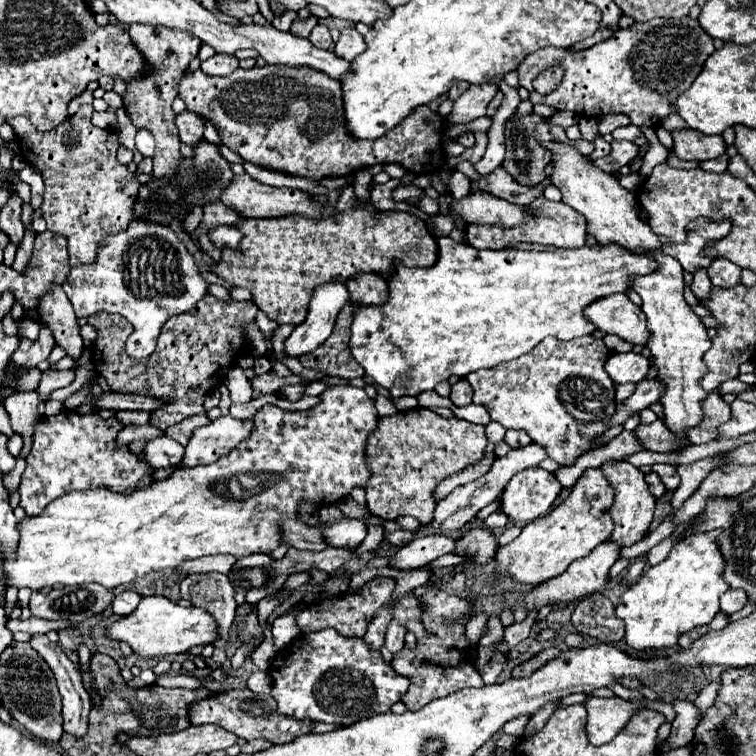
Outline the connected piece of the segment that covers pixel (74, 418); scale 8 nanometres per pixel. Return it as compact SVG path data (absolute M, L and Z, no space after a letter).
M62 411L52 417L42 417L36 423L32 451L26 457L28 467L20 481L20 507L26 515L38 515L44 507L70 491L86 491L106 487L114 493L134 493L138 487L154 483L154 469L146 461L138 461L128 447L118 445L118 431L126 425L116 417L102 419L98 413L78 415L74 411Z

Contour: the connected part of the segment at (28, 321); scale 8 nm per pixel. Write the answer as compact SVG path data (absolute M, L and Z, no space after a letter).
M26 313L22 319L18 319L18 335L34 341L34 339L38 339L38 333L40 333L40 325L34 319L34 315Z

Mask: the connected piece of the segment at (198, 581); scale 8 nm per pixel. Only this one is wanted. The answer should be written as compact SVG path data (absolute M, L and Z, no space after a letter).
M192 573L186 575L180 583L182 599L188 599L192 605L202 607L214 615L218 629L222 631L222 639L214 643L214 647L228 647L228 629L236 617L236 601L234 587L228 575L218 573Z

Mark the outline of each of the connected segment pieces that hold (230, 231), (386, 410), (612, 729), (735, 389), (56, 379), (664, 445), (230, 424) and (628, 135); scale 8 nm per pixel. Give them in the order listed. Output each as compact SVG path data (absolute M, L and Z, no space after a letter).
M220 225L220 227L210 229L208 237L214 243L214 247L218 247L218 249L224 249L224 247L236 249L242 239L242 233L234 225Z
M378 395L376 397L376 409L378 409L378 415L380 417L384 417L384 415L396 415L396 407L392 405L392 401L390 399L386 399L386 397L382 397L382 395Z
M588 697L584 701L584 707L588 711L586 733L592 745L604 745L612 741L614 735L618 735L618 731L622 731L622 727L626 725L626 719L630 719L630 715L640 709L636 703L624 701L620 697Z
M730 379L730 381L726 381L726 383L722 383L720 387L718 387L718 393L734 393L734 395L740 395L742 391L746 391L748 389L748 385L744 385L740 379Z
M50 369L50 371L44 371L42 373L42 381L40 381L40 387L38 387L38 395L40 395L40 401L46 401L46 397L50 397L50 393L54 389L60 389L60 387L66 387L74 381L74 371L68 369L68 371L56 371L56 369Z
M656 419L654 423L650 425L638 425L634 429L634 435L636 435L636 441L644 447L644 449L650 449L650 451L660 451L660 453L668 453L674 449L676 441L674 441L674 435L666 429L666 425Z
M220 415L206 427L194 431L190 443L186 445L186 463L182 467L196 467L204 463L214 463L228 455L242 441L250 437L254 429L254 419L234 419L232 415Z
M628 125L628 127L622 127L622 129L616 129L614 131L614 139L628 139L628 141L634 141L636 137L640 137L642 131L634 125Z

